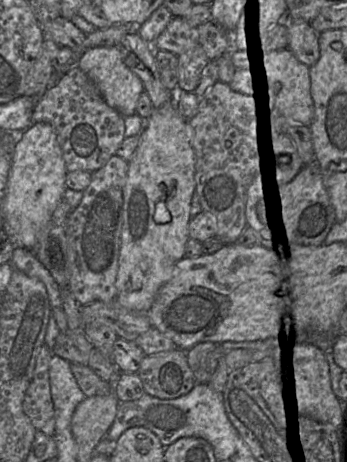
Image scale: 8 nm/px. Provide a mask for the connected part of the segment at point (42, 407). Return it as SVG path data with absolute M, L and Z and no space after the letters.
M44 343L37 355L32 379L25 391L23 411L37 431L54 436L55 413L50 393L49 364L53 352Z

